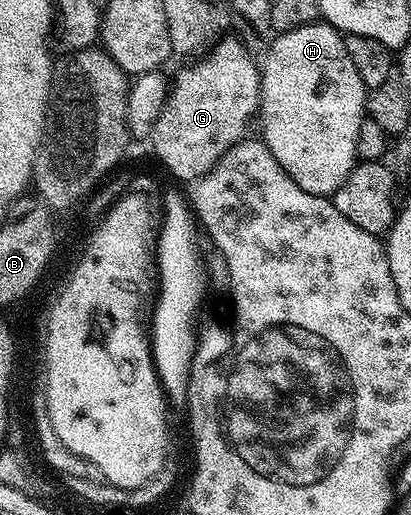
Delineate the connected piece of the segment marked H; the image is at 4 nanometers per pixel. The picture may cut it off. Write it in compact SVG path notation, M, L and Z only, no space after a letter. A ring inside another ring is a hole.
M318 20L311 26L295 28L286 34L278 34L272 40L274 42L270 44L269 51L265 54L265 62L263 58L259 66L261 71L259 122L261 118L262 134L260 134L260 137L271 152L271 156L275 156L275 160L279 160L283 172L287 172L287 176L291 176L291 180L295 180L295 184L299 184L299 188L303 188L312 194L331 196L343 184L343 180L347 180L347 176L353 171L354 165L358 161L355 139L359 137L359 124L361 123L361 119L366 117L367 114L365 108L365 100L367 97L365 85L363 84L363 80L359 80L359 72L355 72L355 64L351 64L351 56L347 56L345 39L341 31L336 30L334 26L330 26L324 21Z

